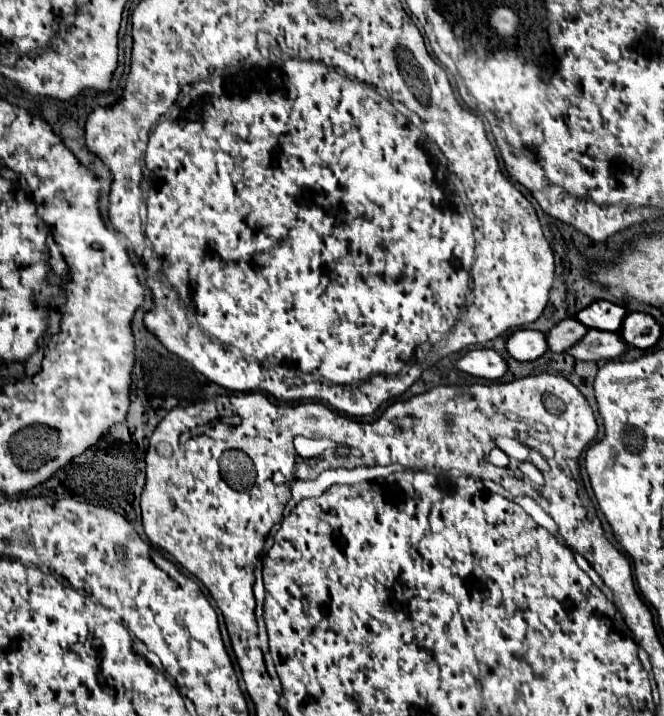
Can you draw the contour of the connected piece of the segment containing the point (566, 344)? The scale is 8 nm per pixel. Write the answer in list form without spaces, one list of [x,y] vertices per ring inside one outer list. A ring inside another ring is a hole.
[[[566,318],[560,324],[556,324],[548,334],[548,350],[550,352],[566,352],[570,346],[574,346],[584,334],[588,332],[586,326],[576,322],[576,318]]]

